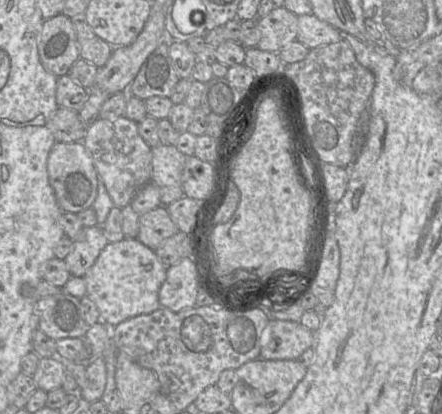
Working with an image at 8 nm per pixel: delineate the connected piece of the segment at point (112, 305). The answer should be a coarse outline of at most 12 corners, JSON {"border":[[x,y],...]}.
{"border":[[137,238],[108,242],[84,275],[113,328],[161,307],[167,267]]}

